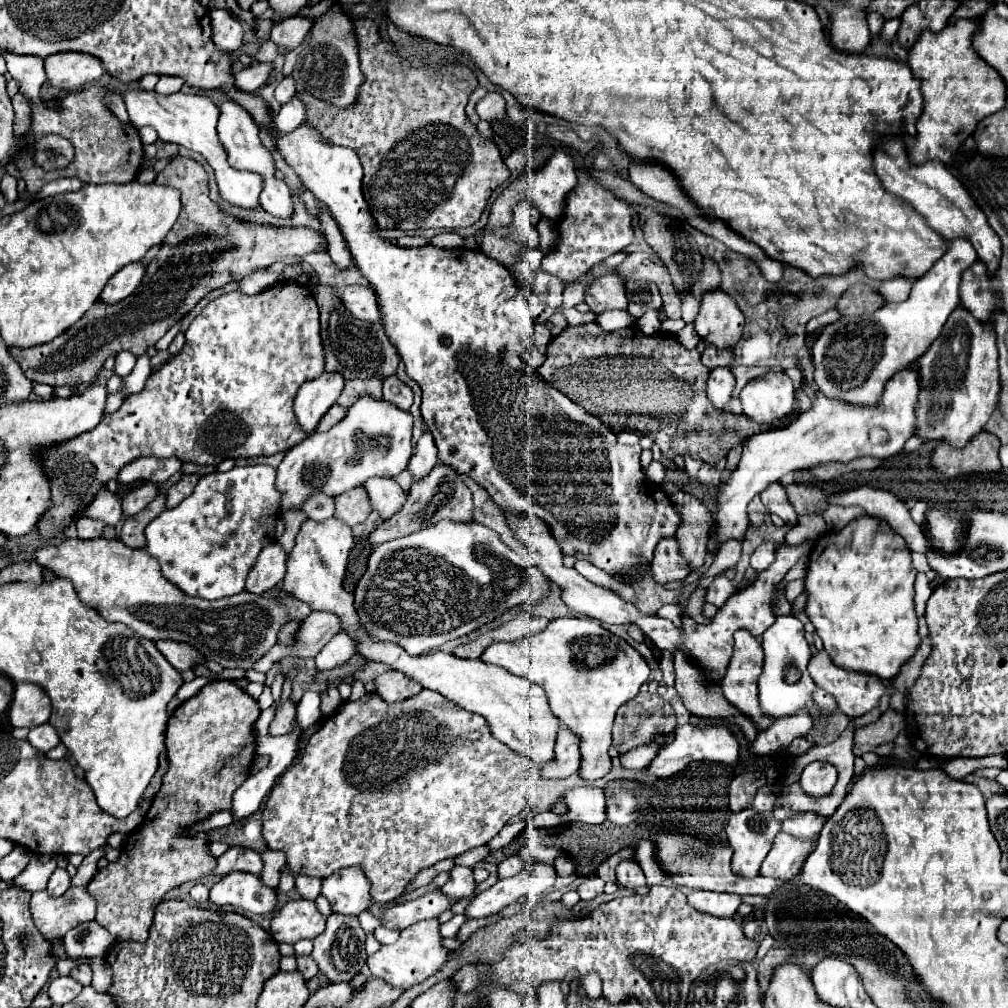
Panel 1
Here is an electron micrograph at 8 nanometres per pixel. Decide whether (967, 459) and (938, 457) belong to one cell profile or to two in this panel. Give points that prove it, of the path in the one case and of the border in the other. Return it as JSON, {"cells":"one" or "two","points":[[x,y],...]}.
{"cells":"one","points":[[953,460]]}

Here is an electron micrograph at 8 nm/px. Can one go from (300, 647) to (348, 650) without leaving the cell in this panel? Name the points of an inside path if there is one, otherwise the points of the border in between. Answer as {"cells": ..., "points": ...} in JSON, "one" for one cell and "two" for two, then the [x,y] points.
{"cells":"two","points":[[315,659],[318,656],[318,653],[322,651],[322,649],[341,630]]}

